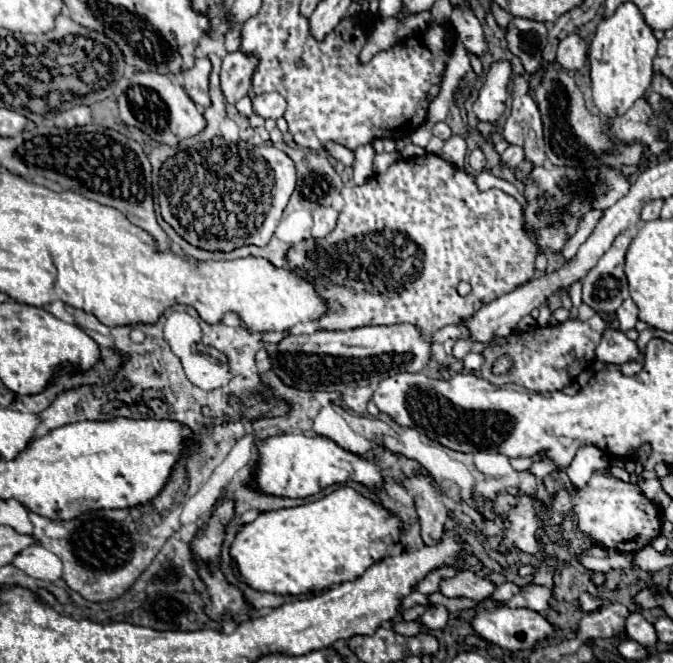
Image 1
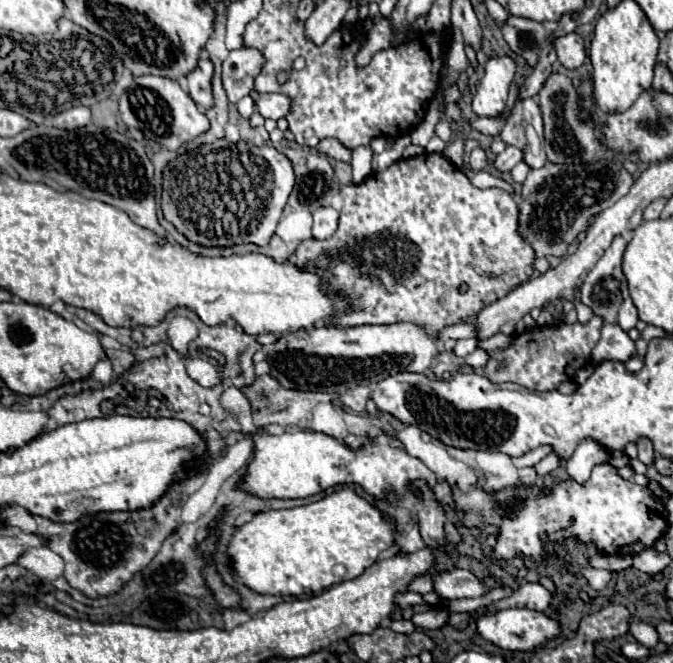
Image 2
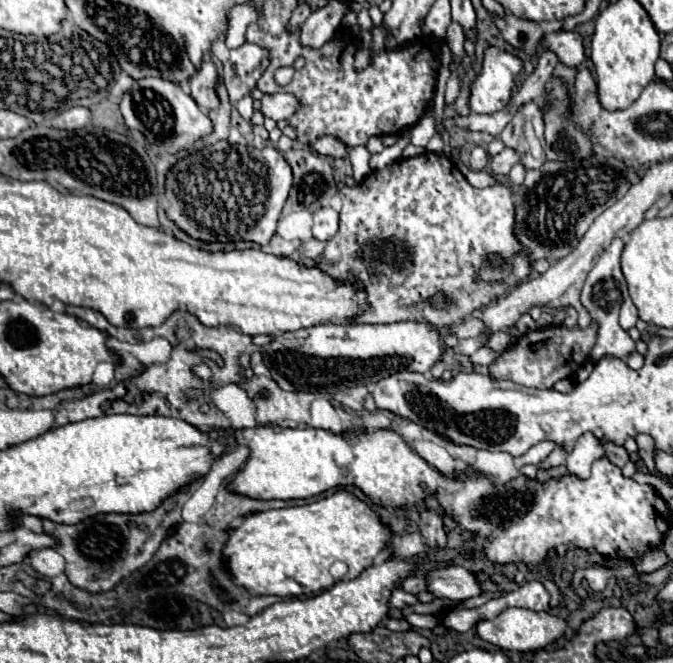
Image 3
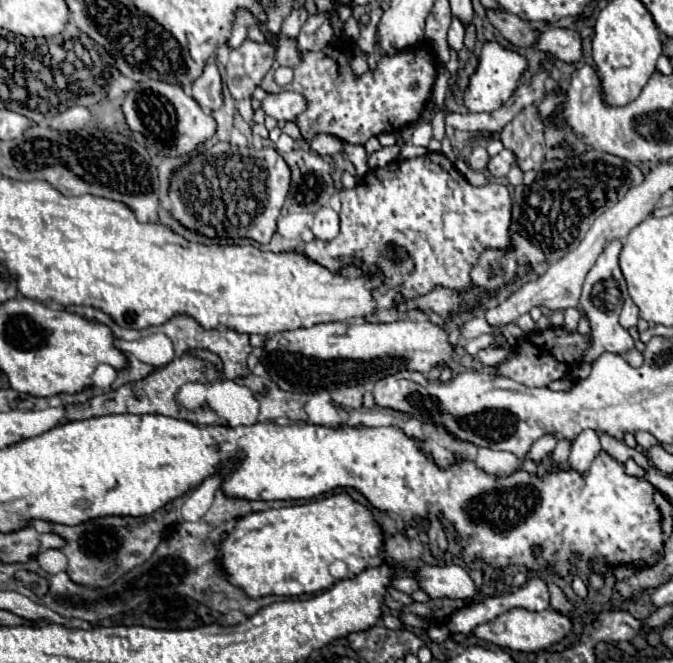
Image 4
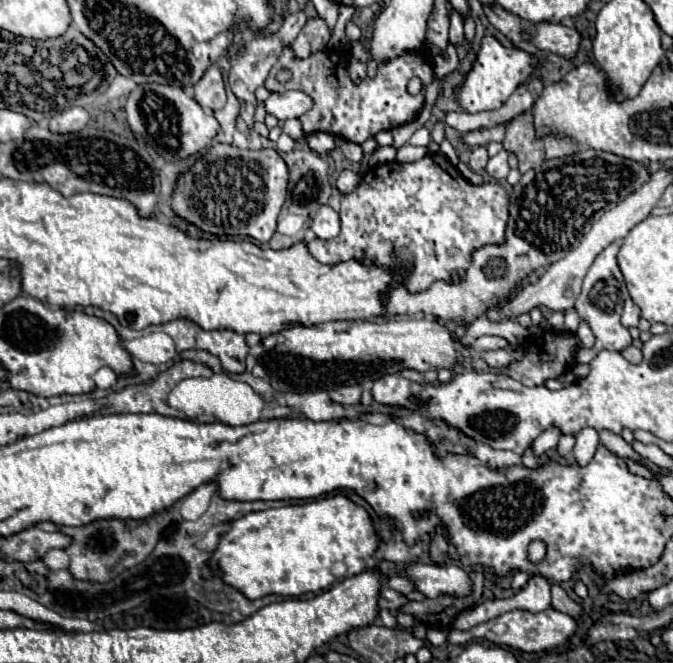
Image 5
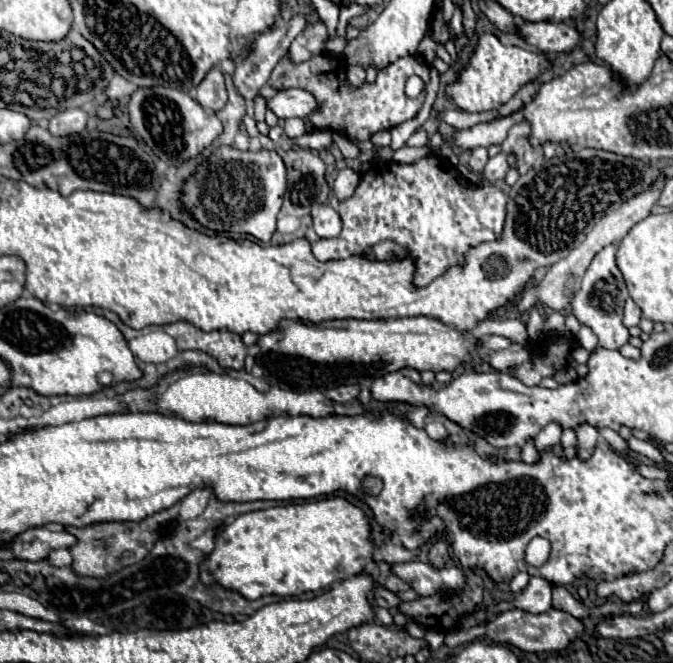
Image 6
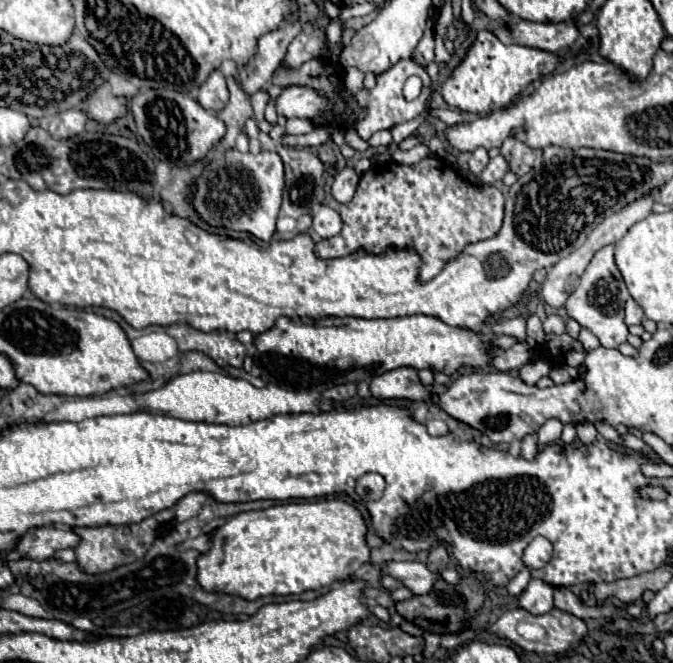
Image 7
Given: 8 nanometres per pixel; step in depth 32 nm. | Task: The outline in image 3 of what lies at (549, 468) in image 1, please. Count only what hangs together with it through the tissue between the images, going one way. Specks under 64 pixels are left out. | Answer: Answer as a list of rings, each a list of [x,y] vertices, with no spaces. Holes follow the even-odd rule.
[[[556,446],[548,457],[540,463],[539,468],[546,471],[560,465],[565,465],[567,457],[568,453],[564,450],[564,448]]]

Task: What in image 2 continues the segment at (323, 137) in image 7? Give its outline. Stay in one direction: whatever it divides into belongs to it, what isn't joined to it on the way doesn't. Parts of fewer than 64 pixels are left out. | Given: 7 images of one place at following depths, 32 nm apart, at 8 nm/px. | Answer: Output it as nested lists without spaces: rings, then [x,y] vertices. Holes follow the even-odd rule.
[[[328,138],[326,142],[320,142],[320,144],[318,144],[318,150],[324,152],[326,156],[334,158],[334,160],[342,160],[342,162],[346,162],[346,164],[352,162],[352,152],[346,150],[346,146],[342,146],[340,142],[334,142],[332,138]]]

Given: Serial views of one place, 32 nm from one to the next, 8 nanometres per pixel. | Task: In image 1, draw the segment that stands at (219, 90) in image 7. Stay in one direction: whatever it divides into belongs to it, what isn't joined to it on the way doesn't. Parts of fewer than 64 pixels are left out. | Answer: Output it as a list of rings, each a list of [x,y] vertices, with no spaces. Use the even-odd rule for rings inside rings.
[[[196,58],[194,68],[182,70],[184,78],[184,90],[194,100],[194,104],[206,108],[210,104],[208,96],[208,74],[210,74],[210,60],[208,58]]]

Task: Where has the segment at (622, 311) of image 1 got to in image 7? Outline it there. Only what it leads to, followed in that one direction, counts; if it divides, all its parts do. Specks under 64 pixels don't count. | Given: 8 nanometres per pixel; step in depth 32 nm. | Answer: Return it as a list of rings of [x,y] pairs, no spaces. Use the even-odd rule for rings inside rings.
[[[630,298],[628,302],[626,302],[626,318],[624,318],[624,322],[626,322],[626,326],[634,326],[634,324],[640,324],[642,322],[642,318],[644,318],[644,312],[642,312],[642,308]]]

